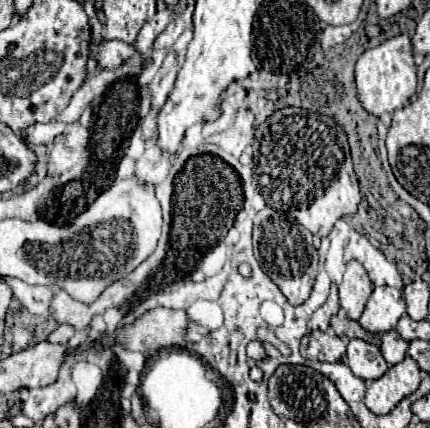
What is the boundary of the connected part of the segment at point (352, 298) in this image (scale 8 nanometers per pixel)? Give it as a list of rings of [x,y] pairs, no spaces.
[[[350,260],[346,264],[346,272],[342,282],[338,284],[338,290],[340,290],[340,306],[344,308],[348,318],[358,320],[372,292],[372,282],[360,262]]]

